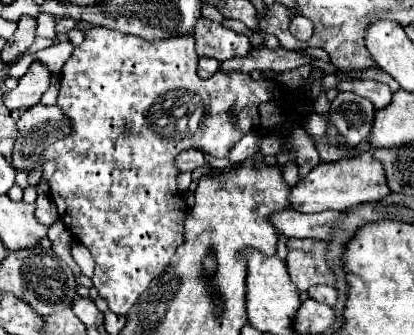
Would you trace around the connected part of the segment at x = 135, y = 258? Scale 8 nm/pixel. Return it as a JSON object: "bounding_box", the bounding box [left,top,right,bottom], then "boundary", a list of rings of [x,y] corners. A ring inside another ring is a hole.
{"bounding_box":[41,28,304,316],"boundary":[[[91,28],[85,36],[87,38],[83,40],[83,44],[73,50],[73,54],[67,58],[67,62],[65,62],[65,66],[61,70],[61,88],[59,88],[59,96],[57,96],[57,106],[71,120],[71,132],[65,138],[61,138],[59,142],[47,146],[41,156],[57,162],[57,172],[49,180],[51,198],[55,202],[57,212],[59,212],[63,224],[67,226],[67,230],[75,236],[75,240],[79,240],[91,252],[91,256],[95,260],[95,274],[93,274],[91,280],[93,280],[99,296],[107,300],[109,310],[113,310],[115,314],[125,316],[131,310],[131,306],[135,304],[135,300],[141,296],[141,292],[151,284],[151,280],[163,272],[163,268],[169,264],[171,256],[175,254],[175,250],[185,242],[183,224],[185,224],[185,218],[187,218],[187,204],[183,204],[183,194],[179,192],[177,186],[179,171],[174,166],[177,154],[187,150],[187,148],[199,148],[199,150],[209,152],[209,154],[227,154],[233,148],[233,144],[241,140],[243,134],[247,134],[247,132],[257,128],[257,124],[261,120],[259,106],[263,102],[269,102],[271,99],[278,105],[281,113],[283,113],[281,99],[284,99],[284,109],[292,108],[292,116],[287,116],[287,118],[291,122],[303,122],[303,116],[301,116],[297,107],[304,97],[296,91],[296,95],[294,93],[294,103],[291,103],[290,94],[292,93],[288,89],[283,88],[282,91],[278,89],[277,91],[270,92],[267,90],[267,82],[263,78],[261,80],[253,80],[249,74],[239,74],[239,72],[231,72],[231,74],[215,72],[211,78],[201,80],[197,76],[197,72],[195,72],[197,54],[195,54],[195,38],[192,34],[175,36],[175,38],[167,38],[167,40],[151,40],[151,42],[147,42],[147,40],[143,40],[139,36],[123,34],[119,30]],[[233,106],[237,106],[237,110],[235,110],[237,112],[237,126],[233,126],[233,120],[231,120],[231,114],[229,114]]]}

